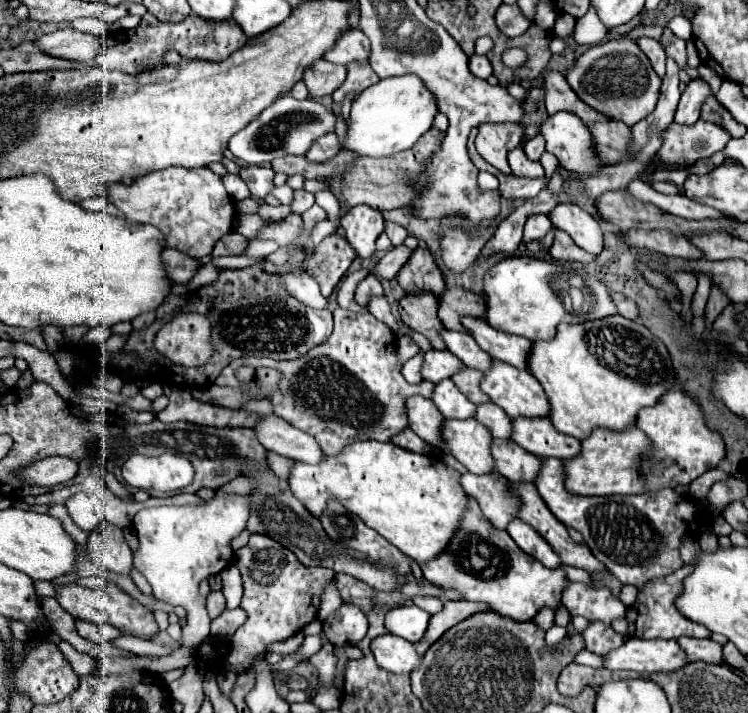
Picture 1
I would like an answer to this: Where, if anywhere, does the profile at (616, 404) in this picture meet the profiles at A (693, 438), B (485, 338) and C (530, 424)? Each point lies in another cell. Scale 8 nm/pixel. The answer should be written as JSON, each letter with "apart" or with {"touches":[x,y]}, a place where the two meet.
{"A":{"touches":[650,406]},"B":{"touches":[527,356]},"C":{"touches":[561,431]}}

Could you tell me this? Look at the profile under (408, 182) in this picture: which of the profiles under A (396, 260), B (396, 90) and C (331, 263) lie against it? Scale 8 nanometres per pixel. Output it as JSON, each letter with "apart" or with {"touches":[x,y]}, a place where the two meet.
{"A":"apart","B":{"touches":[398,152]},"C":"apart"}

